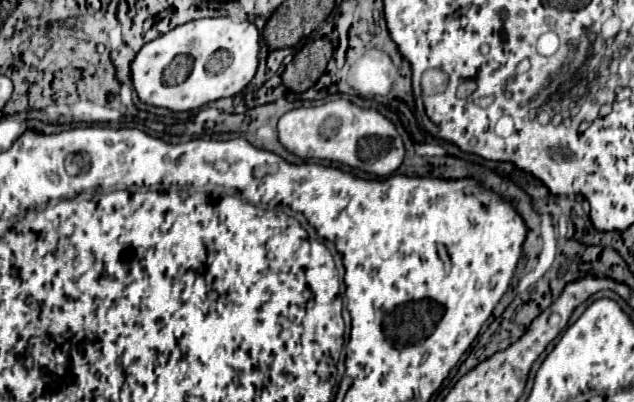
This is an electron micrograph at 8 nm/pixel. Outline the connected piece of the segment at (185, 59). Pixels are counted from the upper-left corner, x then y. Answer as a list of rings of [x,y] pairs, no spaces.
[[[192,20],[146,44],[130,62],[130,76],[140,102],[174,112],[188,112],[244,90],[256,74],[258,50],[260,32],[248,20]]]

